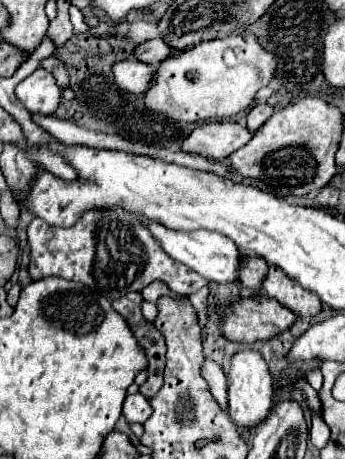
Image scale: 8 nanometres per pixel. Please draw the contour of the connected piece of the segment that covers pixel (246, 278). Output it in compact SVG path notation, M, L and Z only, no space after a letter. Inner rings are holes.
M241 255L241 271L239 271L239 281L243 287L249 289L261 289L261 283L267 275L267 263L261 257L247 257Z

